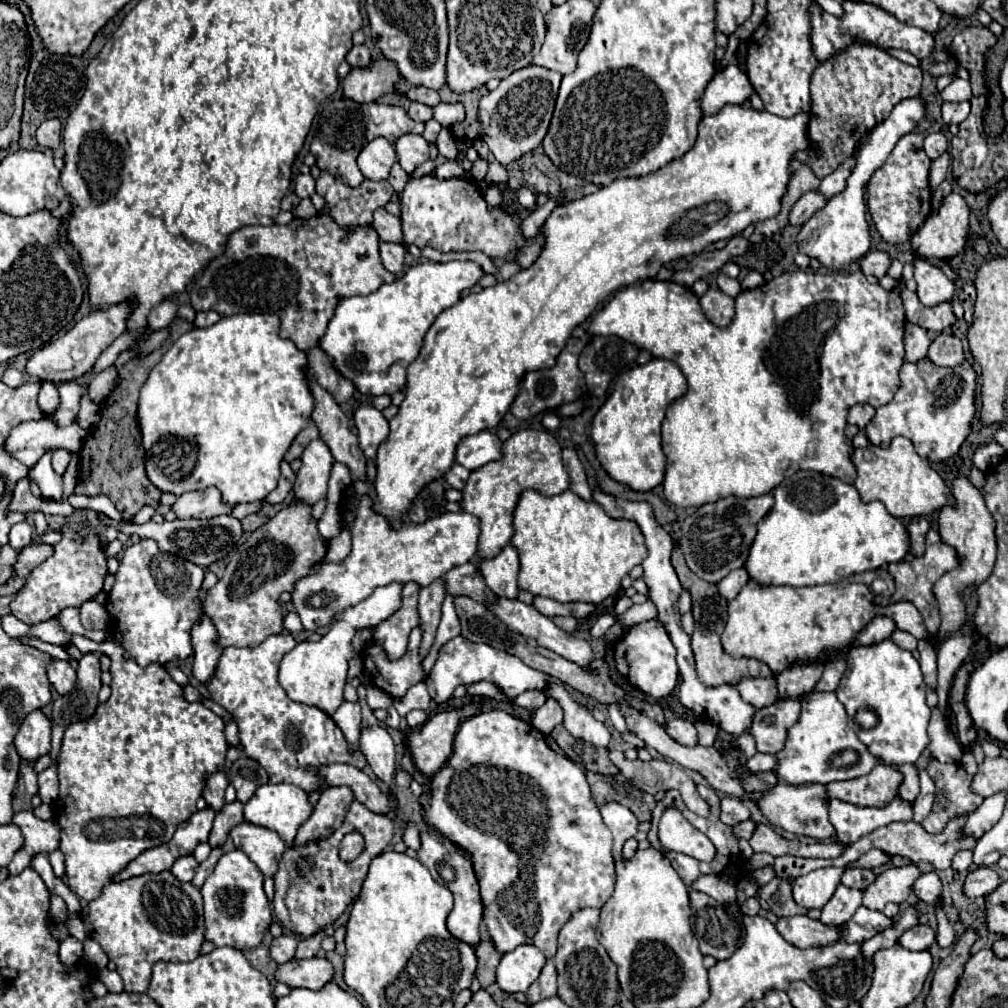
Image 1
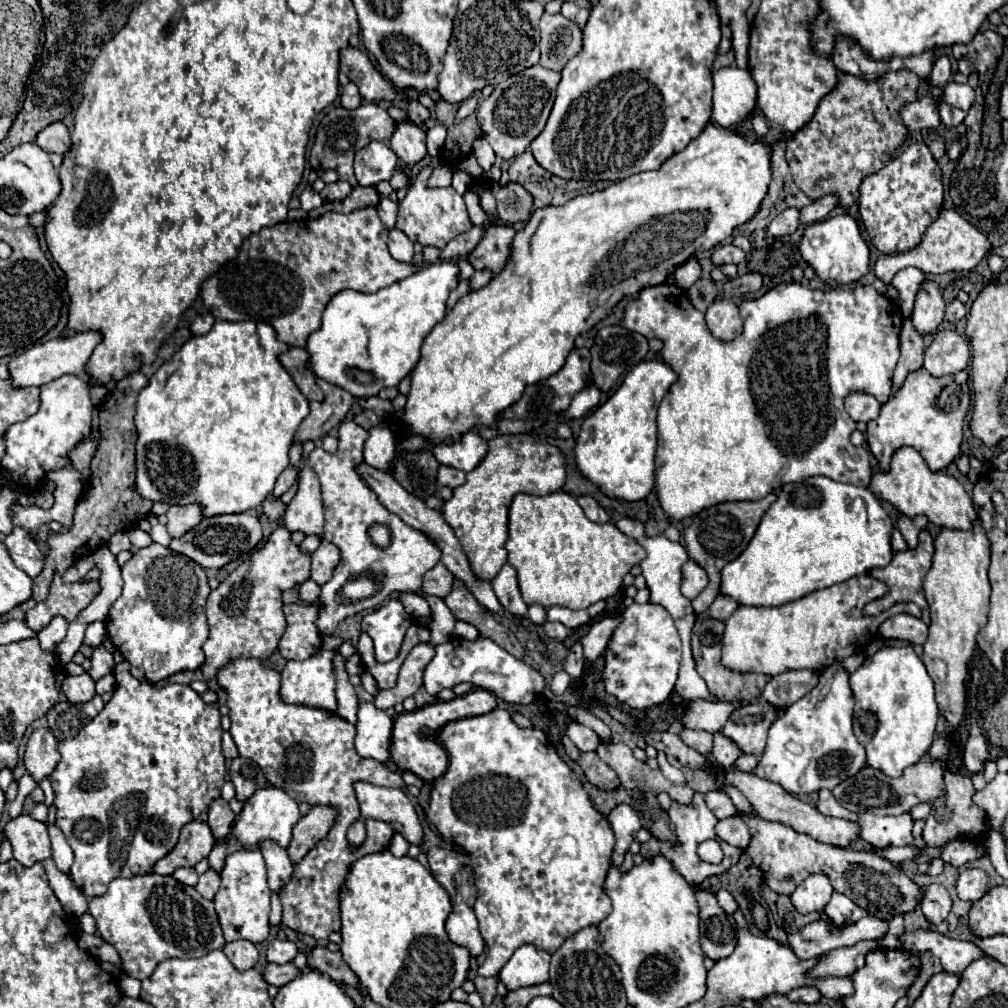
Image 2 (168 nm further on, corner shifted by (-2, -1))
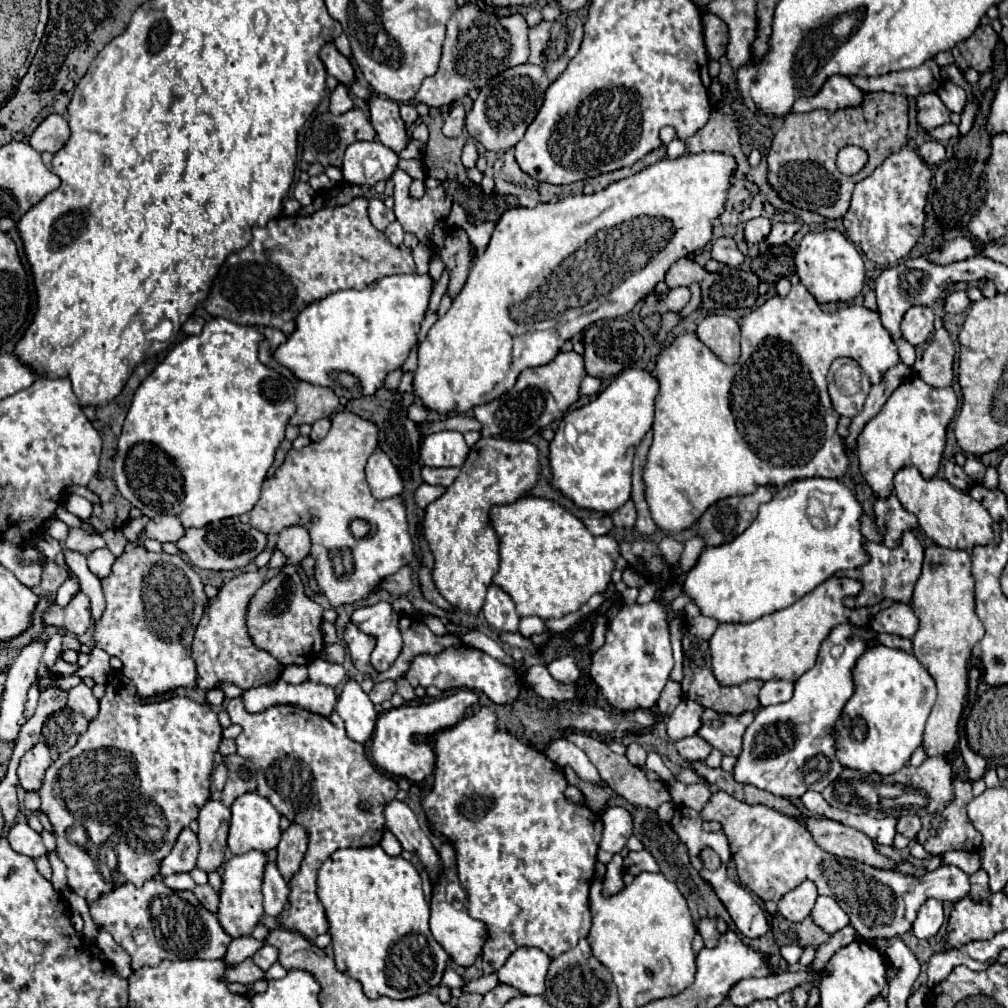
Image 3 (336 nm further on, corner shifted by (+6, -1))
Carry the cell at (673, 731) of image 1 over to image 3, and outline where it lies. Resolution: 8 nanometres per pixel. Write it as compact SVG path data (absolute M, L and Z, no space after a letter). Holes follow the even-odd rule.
M687 736L683 740L677 740L675 742L675 748L679 752L679 756L687 762L691 760L705 760L711 752L711 746L701 738L701 736Z

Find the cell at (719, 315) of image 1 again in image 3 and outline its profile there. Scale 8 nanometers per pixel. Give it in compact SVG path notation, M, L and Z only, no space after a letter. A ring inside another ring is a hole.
M707 314L697 326L697 336L725 364L733 364L739 358L739 324L731 316Z

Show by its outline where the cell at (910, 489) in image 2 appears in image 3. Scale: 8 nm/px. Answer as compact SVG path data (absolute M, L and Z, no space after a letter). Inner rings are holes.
M905 466L893 478L893 494L899 498L907 512L919 518L921 530L943 548L971 550L977 544L989 544L993 540L993 520L989 512L969 494L951 486L945 478L925 480L915 466Z

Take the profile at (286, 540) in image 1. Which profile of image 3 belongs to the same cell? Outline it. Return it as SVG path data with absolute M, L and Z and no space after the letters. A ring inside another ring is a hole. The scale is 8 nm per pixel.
M243 572L223 584L219 594L209 600L205 614L197 624L191 652L197 664L197 686L201 690L211 690L219 682L233 682L235 686L249 690L275 682L281 676L283 666L271 654L255 648L255 644L251 644L251 636L247 636L247 604L261 586L261 572Z

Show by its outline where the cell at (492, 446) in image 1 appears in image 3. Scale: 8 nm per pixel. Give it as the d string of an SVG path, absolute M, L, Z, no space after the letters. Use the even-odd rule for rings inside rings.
M443 430L423 438L421 460L425 466L463 466L469 446L461 432Z

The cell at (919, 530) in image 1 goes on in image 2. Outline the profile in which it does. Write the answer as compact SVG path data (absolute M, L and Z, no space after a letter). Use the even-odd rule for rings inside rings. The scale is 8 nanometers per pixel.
M899 514L899 518L897 518L897 528L899 528L899 532L903 534L903 538L905 538L905 542L907 542L909 548L915 548L915 546L917 546L917 542L919 542L917 536L919 536L919 532L921 532L925 526L927 526L927 518L925 518L925 516L907 518L907 516Z

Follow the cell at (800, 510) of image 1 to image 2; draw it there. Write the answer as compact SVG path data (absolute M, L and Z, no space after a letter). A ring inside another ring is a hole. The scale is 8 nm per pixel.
M811 476L803 482L785 484L779 498L763 514L749 546L733 562L723 566L719 594L729 596L743 606L783 606L815 590L865 574L871 568L887 566L893 558L891 530L891 518L869 488L835 482L825 476Z

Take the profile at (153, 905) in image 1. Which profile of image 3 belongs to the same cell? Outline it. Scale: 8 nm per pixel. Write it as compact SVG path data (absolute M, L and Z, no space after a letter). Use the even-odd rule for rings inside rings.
M151 878L141 888L133 884L121 884L99 900L89 904L89 914L99 930L113 936L117 944L131 956L131 968L159 966L161 960L185 960L185 958L223 958L231 936L227 936L217 920L189 890L171 890L163 880Z

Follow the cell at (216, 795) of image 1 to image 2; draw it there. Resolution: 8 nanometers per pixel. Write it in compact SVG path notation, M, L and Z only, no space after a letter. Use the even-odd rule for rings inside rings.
M223 798L213 800L213 804L209 808L207 824L211 828L211 834L215 836L215 842L225 842L227 840L227 836L233 830L233 820L235 820L235 814L229 808L229 804Z

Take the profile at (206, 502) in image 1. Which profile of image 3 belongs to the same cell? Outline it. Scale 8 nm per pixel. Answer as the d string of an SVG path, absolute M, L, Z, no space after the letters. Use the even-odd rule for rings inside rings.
M155 516L145 526L145 536L163 542L177 542L185 534L183 524L179 524L179 516Z

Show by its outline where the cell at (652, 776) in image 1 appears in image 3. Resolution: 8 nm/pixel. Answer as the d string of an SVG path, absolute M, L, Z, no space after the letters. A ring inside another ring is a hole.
M575 734L573 736L575 744L587 754L587 758L591 760L591 764L597 768L599 776L603 778L603 782L607 782L609 788L613 788L619 796L623 796L627 802L635 804L635 806L647 806L651 810L657 810L663 802L671 802L671 794L669 794L669 788L657 780L657 782L651 782L645 778L645 774L641 772L639 766L633 766L625 756L619 756L615 754L605 742L597 740L597 738L591 738L587 734Z

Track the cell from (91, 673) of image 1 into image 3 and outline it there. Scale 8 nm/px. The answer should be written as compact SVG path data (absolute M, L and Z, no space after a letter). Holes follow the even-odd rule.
M59 710L49 714L43 724L43 738L51 750L51 758L55 760L61 752L73 748L87 726L89 720L73 710Z

